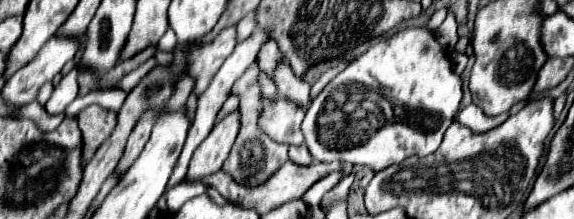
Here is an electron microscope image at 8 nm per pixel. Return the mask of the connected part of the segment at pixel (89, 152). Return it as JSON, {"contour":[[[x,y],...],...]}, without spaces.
{"contour":[[[88,106],[76,114],[76,120],[84,136],[84,162],[88,162],[90,156],[94,156],[98,144],[114,130],[116,112],[102,110],[100,106]]]}

